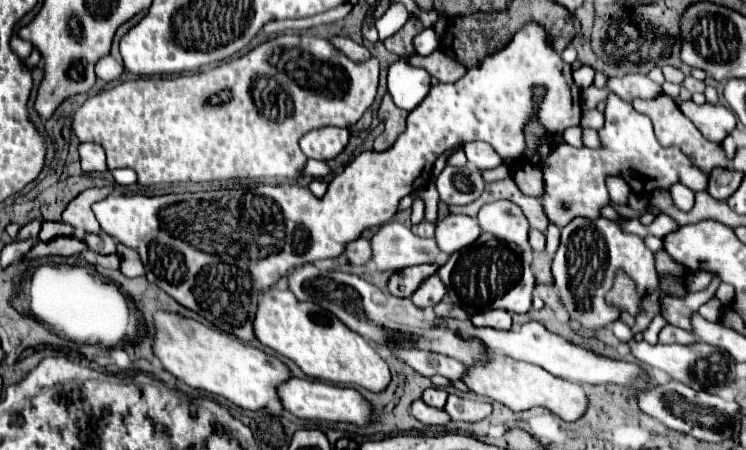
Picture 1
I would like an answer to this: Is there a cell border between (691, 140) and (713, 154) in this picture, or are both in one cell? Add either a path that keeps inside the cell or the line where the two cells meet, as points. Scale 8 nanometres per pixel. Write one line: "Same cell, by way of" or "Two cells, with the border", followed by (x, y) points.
Same cell, by way of (701, 152)

